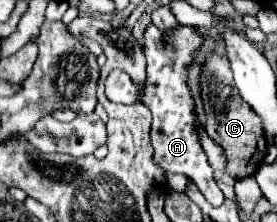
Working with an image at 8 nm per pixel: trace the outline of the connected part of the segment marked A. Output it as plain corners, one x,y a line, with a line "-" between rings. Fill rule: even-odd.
154,24
146,28
146,44
144,52
148,58
148,78
146,78
146,90
140,92
138,86
129,80
127,74
119,74
119,70
113,70
105,81
105,95
110,102
118,104
132,104
138,98
150,106
154,122
152,122
152,146
154,146
154,162
162,166
166,172
178,172
192,178
192,182
198,186
198,190
206,196
206,200
212,206
220,206
224,202
224,194
218,188
212,166
208,164
208,156
204,154
198,134
194,128
194,100
190,96
190,88
186,84
188,80
188,66
192,62
192,54
202,44
202,36
190,28
180,26
168,36
158,30

